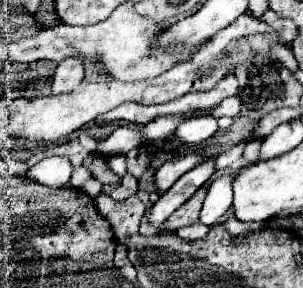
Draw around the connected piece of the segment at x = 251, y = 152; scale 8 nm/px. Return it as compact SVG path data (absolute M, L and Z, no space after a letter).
M252 139L252 141L246 143L242 157L244 157L248 163L254 163L254 161L258 161L258 151L260 151L260 139Z

